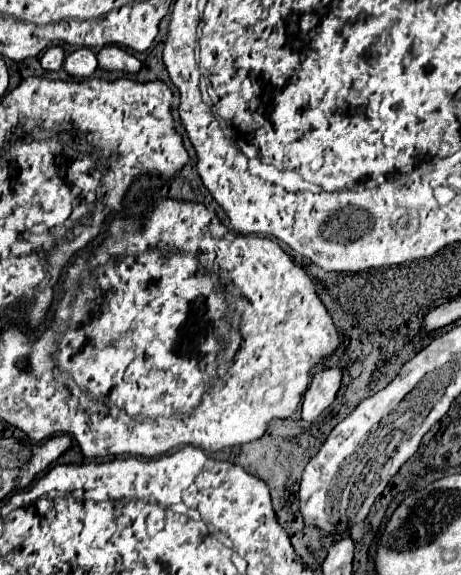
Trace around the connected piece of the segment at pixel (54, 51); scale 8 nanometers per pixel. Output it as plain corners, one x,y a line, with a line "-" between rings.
53,46
53,48
49,48
49,50
43,52
41,66
43,66
43,70
55,72
55,70
59,70
63,66
63,60
65,60
65,52
59,46

